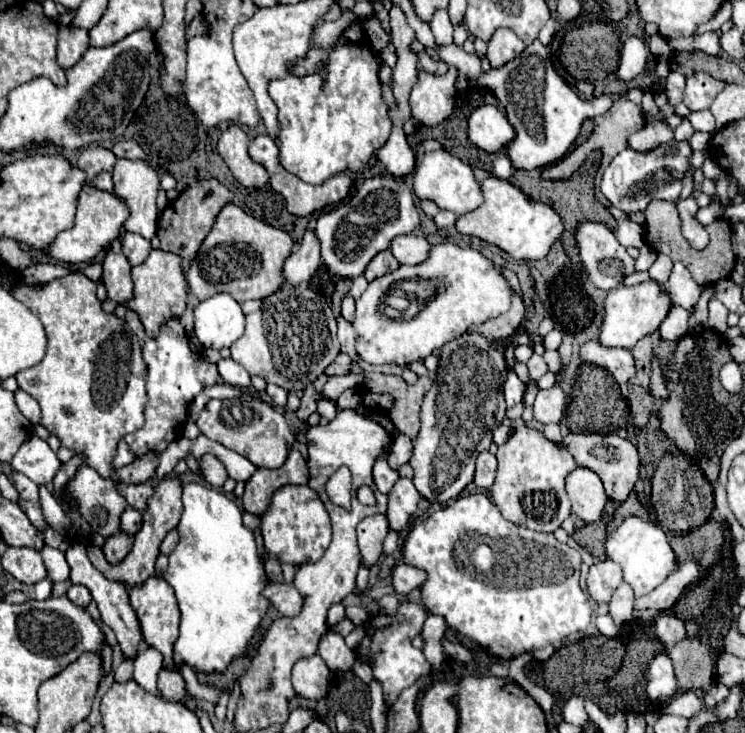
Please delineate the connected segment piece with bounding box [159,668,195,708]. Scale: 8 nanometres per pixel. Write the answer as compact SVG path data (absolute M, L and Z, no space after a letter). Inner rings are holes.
M161 670L159 672L159 690L167 700L185 700L189 708L195 708L195 704L191 700L187 700L187 690L185 690L185 682L183 676L175 670Z

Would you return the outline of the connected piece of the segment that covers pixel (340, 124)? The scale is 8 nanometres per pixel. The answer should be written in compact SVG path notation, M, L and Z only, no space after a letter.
M371 16L367 20L357 20L351 24L333 46L327 64L327 78L323 80L319 74L309 76L295 76L289 74L287 78L273 80L269 84L269 94L279 108L279 150L281 150L281 164L303 182L321 184L327 178L343 172L343 170L361 170L375 154L379 146L385 144L391 132L391 120L387 116L389 106L381 98L381 84L379 84L379 52L391 42L391 36L385 34L381 28L381 20Z

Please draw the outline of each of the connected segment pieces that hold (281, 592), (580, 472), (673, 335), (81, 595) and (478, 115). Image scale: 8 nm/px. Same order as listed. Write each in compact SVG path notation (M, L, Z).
M269 582L263 590L263 596L277 608L281 616L297 616L303 606L303 596L293 584L287 582Z
M575 468L567 476L567 496L573 504L573 512L585 524L597 522L607 504L601 478L589 468Z
M673 306L667 314L667 318L659 326L661 336L665 340L679 340L681 336L687 334L687 320L689 320L689 312L681 306Z
M71 586L71 588L67 590L67 598L69 598L75 606L81 606L81 608L85 608L85 606L91 602L91 594L89 594L89 590L87 590L85 586Z
M481 104L471 112L467 132L469 140L485 152L499 152L515 138L513 126L499 112L499 108L491 104Z

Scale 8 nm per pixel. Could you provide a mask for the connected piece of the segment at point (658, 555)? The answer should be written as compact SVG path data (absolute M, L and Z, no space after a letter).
M637 516L623 520L623 524L607 536L605 548L607 548L607 556L623 568L623 578L635 590L635 596L649 594L671 572L679 570L675 552L673 552L665 532L663 532L663 528L653 524L653 522L647 522L643 518L637 518Z

